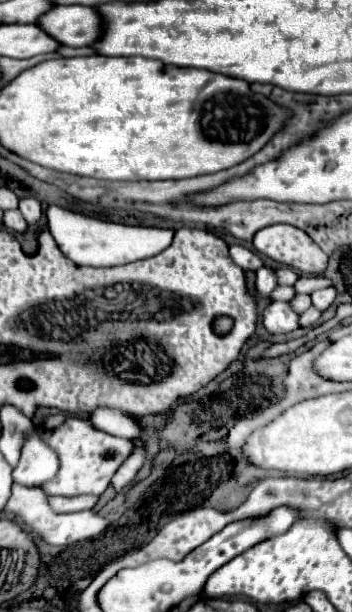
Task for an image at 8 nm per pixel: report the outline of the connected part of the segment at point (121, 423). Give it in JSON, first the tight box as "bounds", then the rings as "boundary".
{"bounds":[91,409,139,439],"boundary":[[[95,409],[91,413],[91,421],[97,429],[115,437],[123,437],[123,439],[139,437],[139,427],[129,413],[123,413],[117,409]]]}

